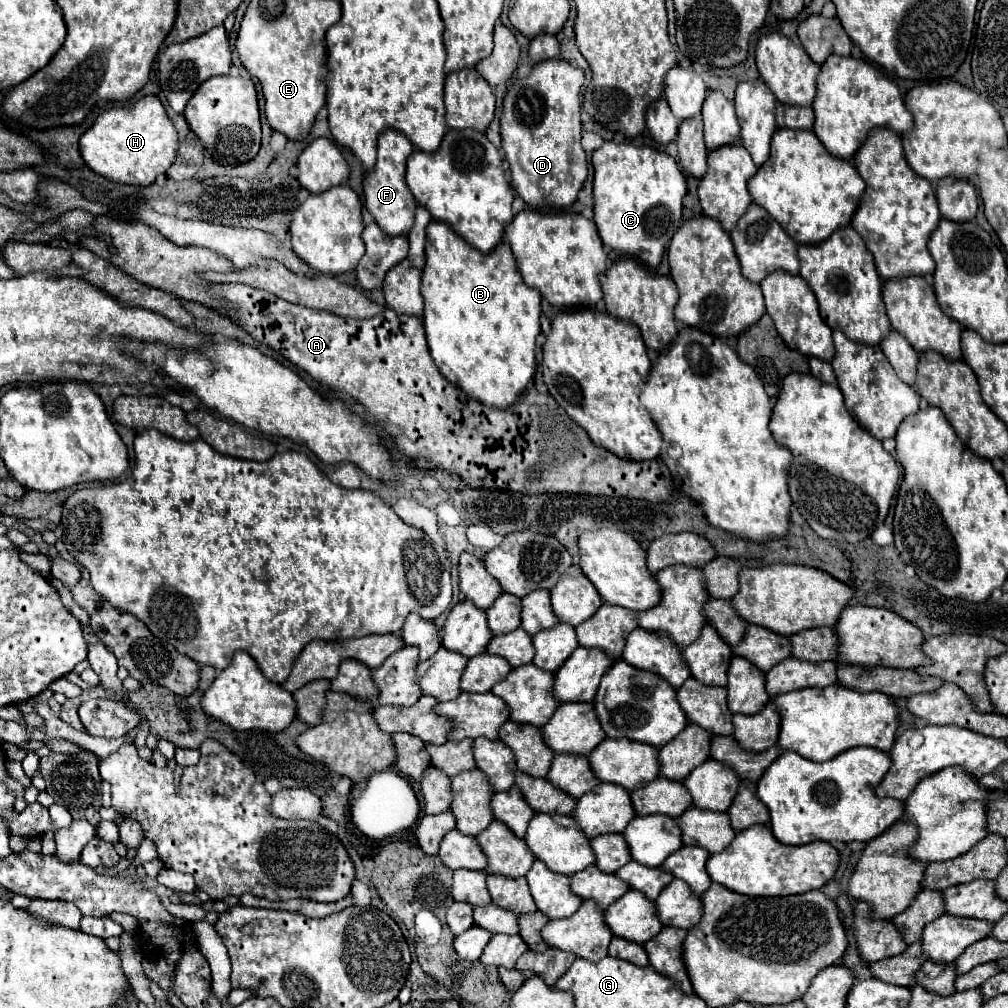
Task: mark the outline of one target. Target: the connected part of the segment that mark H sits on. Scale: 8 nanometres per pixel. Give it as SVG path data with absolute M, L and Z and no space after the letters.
M145 95L129 107L103 111L79 141L79 151L95 173L127 185L151 185L159 173L165 173L173 165L177 149L179 135L155 95Z

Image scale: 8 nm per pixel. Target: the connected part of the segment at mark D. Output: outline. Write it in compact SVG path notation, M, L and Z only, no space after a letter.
M565 59L535 63L531 73L513 83L503 101L501 139L515 191L529 207L541 211L567 209L587 177L587 157L581 147L579 91L583 71Z

